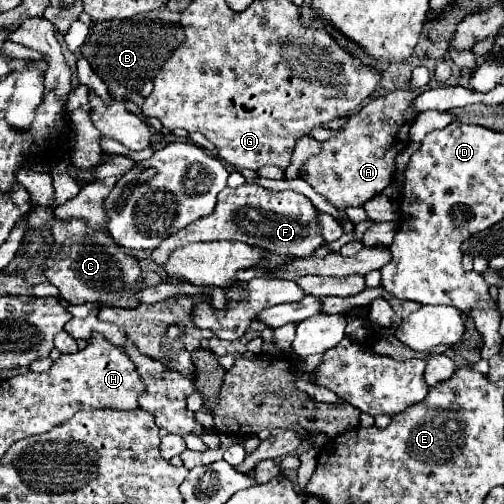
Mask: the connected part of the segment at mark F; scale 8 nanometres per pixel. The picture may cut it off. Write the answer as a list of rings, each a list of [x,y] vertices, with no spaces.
[[[244,183],[236,189],[226,187],[222,193],[218,193],[214,213],[196,219],[184,231],[178,231],[172,237],[164,239],[160,247],[148,255],[148,259],[162,265],[166,263],[166,257],[170,257],[170,251],[174,251],[176,247],[184,247],[196,241],[218,241],[218,239],[244,241],[276,255],[294,255],[294,257],[308,257],[316,247],[322,245],[322,237],[318,235],[318,225],[316,225],[316,209],[308,197],[296,191],[270,191],[260,185]]]

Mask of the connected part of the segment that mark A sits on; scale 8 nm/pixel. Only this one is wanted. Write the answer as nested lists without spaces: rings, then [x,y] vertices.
[[[398,89],[370,101],[346,121],[338,137],[322,141],[322,151],[300,167],[300,177],[340,213],[344,213],[346,207],[362,207],[394,179],[394,157],[408,145],[408,129],[416,119],[410,103],[418,93],[420,91]]]

